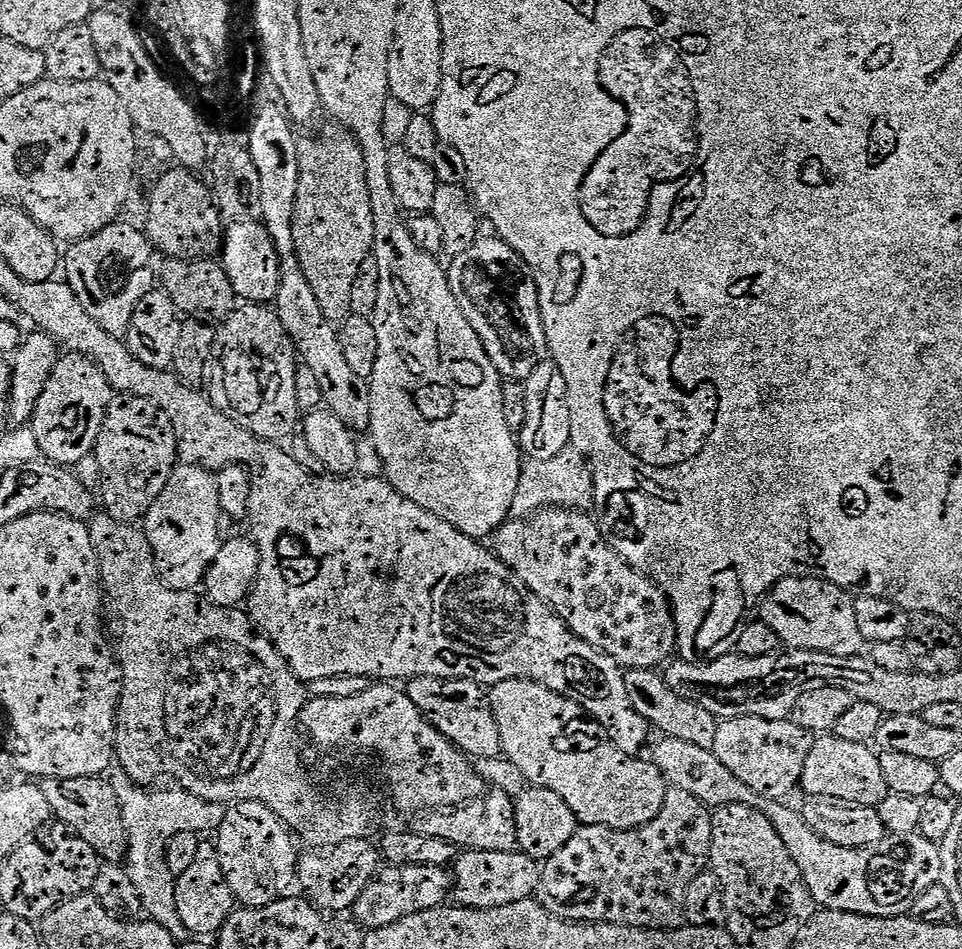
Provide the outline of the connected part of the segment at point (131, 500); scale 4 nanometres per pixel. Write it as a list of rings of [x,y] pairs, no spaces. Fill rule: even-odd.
[[[117,395],[104,416],[94,459],[101,470],[98,492],[102,497],[103,511],[123,524],[143,521],[150,506],[170,482],[172,469],[178,464],[172,423],[166,414],[162,414],[162,410],[158,410],[158,406],[154,406],[154,402],[146,398]]]

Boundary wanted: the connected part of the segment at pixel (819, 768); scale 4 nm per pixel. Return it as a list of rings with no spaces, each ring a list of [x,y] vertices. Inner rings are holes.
[[[824,734],[812,740],[812,749],[808,751],[806,766],[802,770],[800,788],[806,790],[808,796],[834,798],[841,802],[869,806],[879,805],[880,801],[889,795],[877,753],[868,744],[846,742],[846,738],[831,734]]]

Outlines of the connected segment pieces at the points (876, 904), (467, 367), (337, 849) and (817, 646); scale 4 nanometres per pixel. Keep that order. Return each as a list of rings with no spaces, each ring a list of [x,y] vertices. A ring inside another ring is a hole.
[[[669,736],[657,739],[657,744],[652,748],[651,763],[658,766],[658,770],[664,775],[672,788],[686,790],[694,798],[698,798],[703,804],[715,810],[727,804],[745,804],[754,810],[758,810],[774,826],[778,838],[782,838],[782,846],[790,854],[790,858],[796,863],[797,875],[808,891],[809,897],[818,904],[817,907],[825,911],[856,913],[859,916],[897,916],[903,913],[904,908],[900,905],[907,905],[910,901],[920,896],[939,883],[941,878],[941,854],[937,843],[933,840],[921,836],[920,833],[893,833],[887,835],[879,843],[867,848],[848,848],[834,846],[833,843],[826,842],[820,836],[810,831],[804,825],[803,815],[792,808],[787,808],[787,803],[779,800],[767,800],[762,798],[762,794],[754,794],[750,786],[738,782],[712,750],[702,750],[702,746],[694,746],[691,742],[682,742],[678,738]]]
[[[388,152],[371,153],[367,157],[368,162],[368,193],[372,203],[372,217],[374,218],[374,257],[380,267],[380,285],[378,286],[378,300],[374,315],[376,325],[376,337],[378,338],[378,354],[374,362],[374,370],[370,377],[370,387],[367,389],[368,402],[370,404],[370,422],[368,432],[372,436],[372,444],[380,455],[380,464],[384,467],[383,475],[388,483],[398,490],[410,502],[418,502],[422,510],[430,510],[430,514],[438,514],[442,522],[450,522],[450,526],[457,528],[462,534],[466,534],[471,540],[483,541],[491,537],[500,529],[504,521],[509,519],[512,503],[520,492],[519,474],[522,465],[522,453],[514,428],[508,425],[508,416],[504,413],[504,388],[500,371],[490,362],[478,334],[474,334],[474,326],[466,322],[466,314],[458,306],[454,294],[450,290],[448,273],[445,265],[439,264],[437,257],[419,248],[418,243],[412,237],[409,221],[402,211],[399,202],[394,198],[394,186],[390,186],[390,162]]]
[[[347,840],[327,850],[312,850],[298,860],[298,884],[304,887],[303,895],[321,913],[344,912],[353,907],[364,892],[365,883],[377,875],[377,853],[364,840]]]
[[[787,576],[785,580],[779,580],[764,593],[758,604],[759,612],[759,619],[774,630],[781,645],[789,644],[792,650],[825,652],[831,656],[858,656],[866,644],[862,634],[858,634],[858,622],[854,622],[853,597],[845,589],[821,580],[819,576]]]

